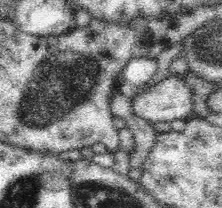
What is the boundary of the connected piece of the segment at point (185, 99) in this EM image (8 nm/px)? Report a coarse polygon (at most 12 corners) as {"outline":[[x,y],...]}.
{"outline":[[170,75],[134,95],[133,114],[151,124],[186,120],[195,89]]}

